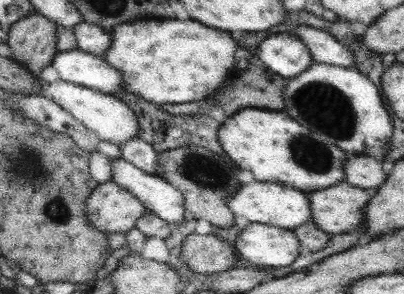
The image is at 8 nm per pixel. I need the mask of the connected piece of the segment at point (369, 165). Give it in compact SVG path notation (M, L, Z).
M346 153L345 157L343 181L359 189L379 188L386 181L380 160L351 153Z

